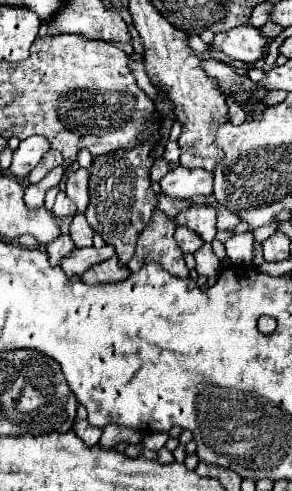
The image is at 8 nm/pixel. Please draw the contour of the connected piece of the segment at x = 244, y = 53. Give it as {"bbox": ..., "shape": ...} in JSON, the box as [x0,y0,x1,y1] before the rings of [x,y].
{"bbox":[209,24,267,64],"shape":[[[249,24],[231,28],[229,32],[215,34],[213,42],[209,44],[211,50],[223,52],[233,60],[243,60],[249,64],[263,58],[265,46],[267,46],[267,38],[259,32],[259,28],[253,28]]]}

